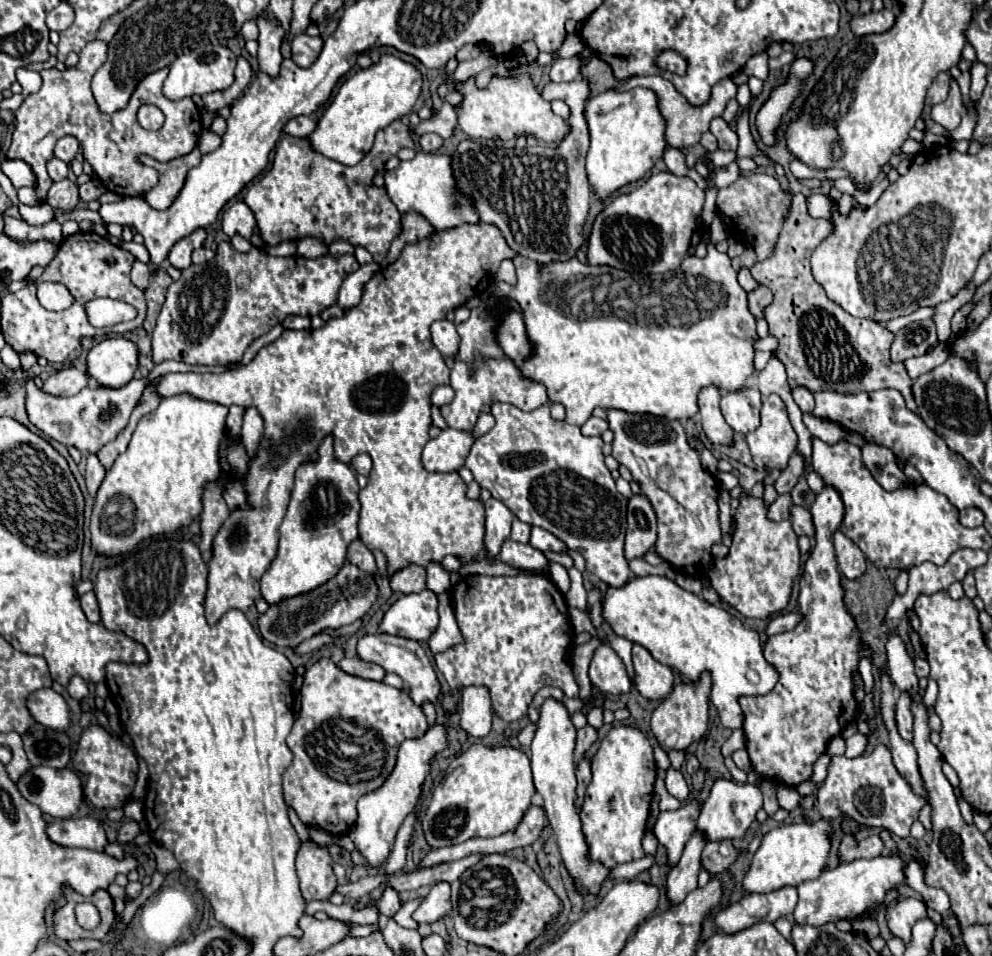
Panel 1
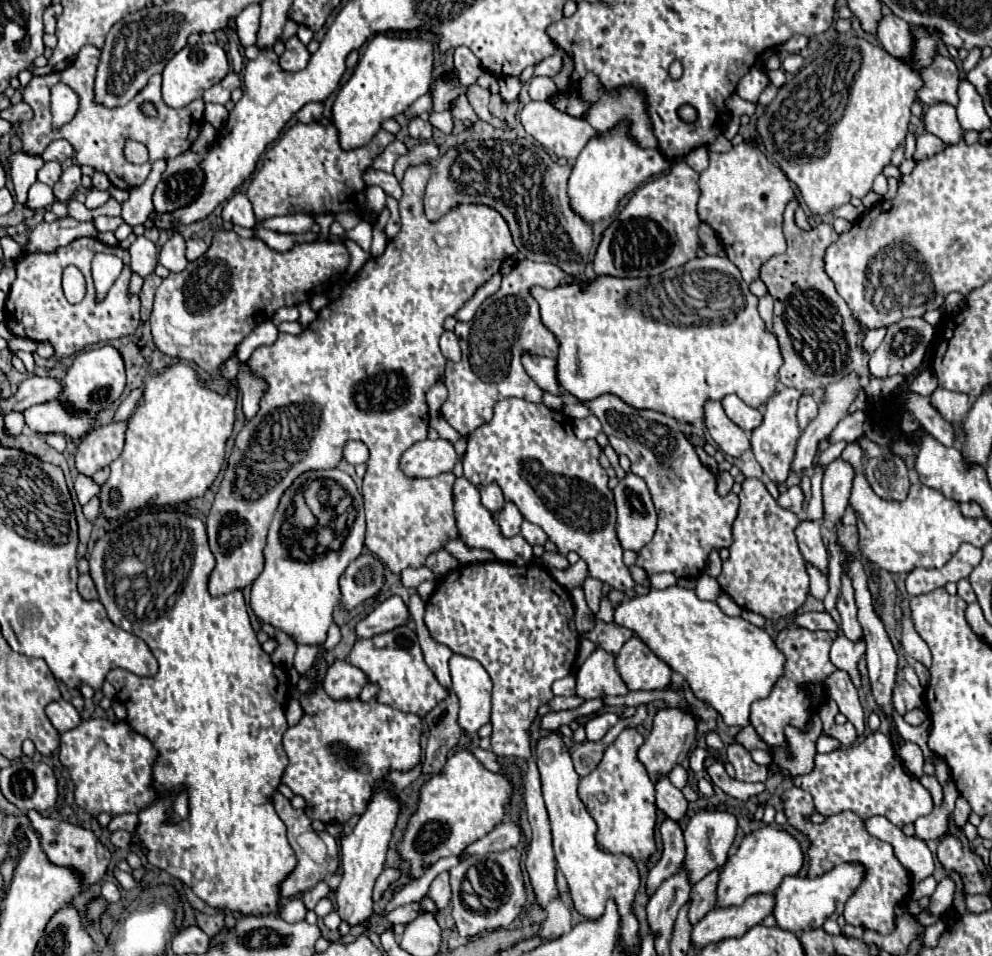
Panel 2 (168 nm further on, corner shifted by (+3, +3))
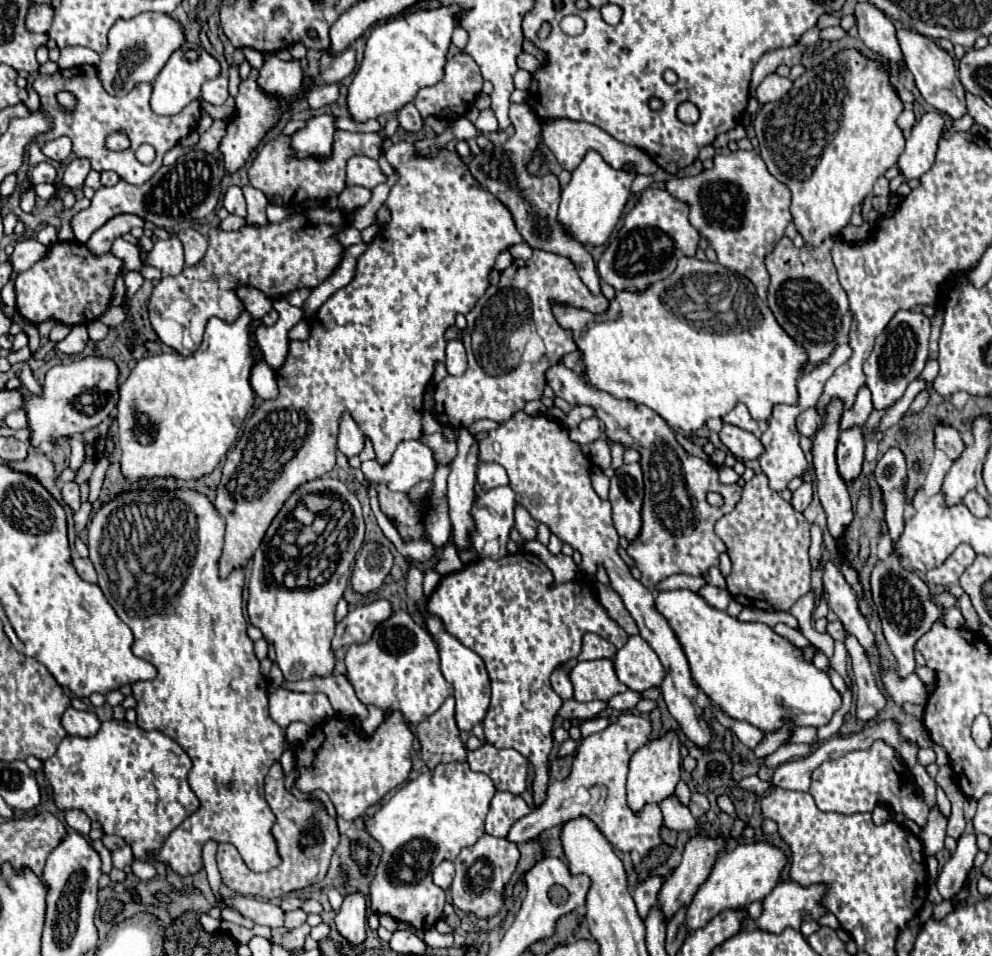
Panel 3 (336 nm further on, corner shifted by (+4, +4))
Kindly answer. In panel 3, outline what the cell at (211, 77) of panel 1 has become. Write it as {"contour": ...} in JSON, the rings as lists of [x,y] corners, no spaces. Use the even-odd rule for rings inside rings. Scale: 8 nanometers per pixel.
{"contour":[[[187,42],[185,46],[181,46],[179,50],[175,50],[171,54],[169,62],[163,66],[159,76],[153,80],[153,92],[151,92],[151,100],[149,100],[151,110],[159,116],[173,116],[173,114],[181,112],[191,100],[197,100],[201,96],[201,86],[207,80],[215,78],[219,72],[221,72],[221,66],[213,56],[209,56],[201,46]],[[187,54],[193,54],[195,58],[193,56],[187,58]]]}

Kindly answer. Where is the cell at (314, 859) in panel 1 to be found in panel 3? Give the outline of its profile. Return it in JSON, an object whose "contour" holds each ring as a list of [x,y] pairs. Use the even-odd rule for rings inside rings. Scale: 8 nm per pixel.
{"contour":[[[275,762],[269,768],[269,774],[265,776],[265,800],[277,818],[271,828],[271,834],[275,838],[281,864],[267,872],[257,874],[245,866],[243,858],[239,856],[239,852],[233,844],[219,844],[217,868],[221,872],[223,882],[237,894],[275,900],[287,892],[315,886],[325,878],[331,854],[339,844],[339,830],[337,830],[337,820],[327,814],[327,808],[321,800],[311,800],[309,796],[297,798],[295,794],[291,794],[285,788],[285,772],[279,762]],[[311,826],[317,826],[317,828],[311,828]],[[307,834],[313,834],[315,838],[305,838]]]}

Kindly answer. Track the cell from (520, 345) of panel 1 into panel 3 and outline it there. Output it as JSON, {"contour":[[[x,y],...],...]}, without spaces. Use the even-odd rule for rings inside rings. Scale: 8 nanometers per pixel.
{"contour":[[[563,364],[547,370],[547,384],[553,388],[555,396],[561,396],[571,406],[593,406],[595,414],[605,426],[607,438],[621,442],[627,448],[635,448],[641,454],[641,468],[645,474],[645,496],[641,510],[643,526],[639,536],[627,548],[627,554],[643,574],[641,584],[651,592],[657,592],[657,584],[673,574],[703,576],[711,566],[719,566],[719,556],[727,552],[727,546],[715,536],[713,526],[723,514],[729,514],[735,508],[741,498],[741,486],[721,484],[717,468],[709,460],[703,462],[701,458],[687,454],[677,444],[675,432],[647,406],[619,400],[607,392],[591,388],[581,374],[565,368]],[[711,490],[723,494],[725,504],[721,508],[707,504],[705,496]]]}

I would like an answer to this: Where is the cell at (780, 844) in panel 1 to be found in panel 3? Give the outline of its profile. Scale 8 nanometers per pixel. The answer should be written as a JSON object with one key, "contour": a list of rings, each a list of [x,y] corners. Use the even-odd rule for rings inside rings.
{"contour":[[[769,842],[739,844],[735,850],[729,850],[723,856],[719,856],[711,868],[709,878],[699,886],[697,894],[687,906],[687,916],[685,916],[687,932],[703,928],[713,916],[721,914],[723,910],[739,910],[747,908],[755,900],[763,900],[779,882],[783,866],[785,866],[783,852],[771,846]]]}

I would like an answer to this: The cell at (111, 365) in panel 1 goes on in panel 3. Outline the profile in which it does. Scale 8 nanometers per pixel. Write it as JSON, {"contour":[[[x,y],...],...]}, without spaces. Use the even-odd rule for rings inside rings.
{"contour":[[[81,358],[67,364],[53,366],[43,382],[41,394],[29,394],[25,398],[25,414],[31,430],[31,446],[39,448],[43,442],[59,446],[61,438],[69,440],[75,434],[83,434],[85,430],[95,428],[103,420],[109,418],[111,410],[117,406],[117,366],[105,358]],[[93,394],[95,396],[95,412],[87,416],[87,412],[79,412],[75,408],[75,396]]]}

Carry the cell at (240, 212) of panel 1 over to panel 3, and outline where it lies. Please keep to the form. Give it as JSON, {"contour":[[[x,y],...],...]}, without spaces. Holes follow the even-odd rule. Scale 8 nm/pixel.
{"contour":[[[231,186],[225,194],[225,200],[223,200],[223,206],[227,208],[227,212],[231,214],[237,214],[237,216],[247,216],[247,206],[245,206],[245,198],[243,198],[243,192],[239,186]]]}

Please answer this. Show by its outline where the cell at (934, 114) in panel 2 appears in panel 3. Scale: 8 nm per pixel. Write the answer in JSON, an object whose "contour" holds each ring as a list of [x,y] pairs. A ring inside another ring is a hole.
{"contour":[[[925,112],[923,118],[913,126],[907,138],[905,152],[899,158],[899,172],[905,180],[921,178],[933,164],[937,142],[943,134],[943,116],[939,112]]]}

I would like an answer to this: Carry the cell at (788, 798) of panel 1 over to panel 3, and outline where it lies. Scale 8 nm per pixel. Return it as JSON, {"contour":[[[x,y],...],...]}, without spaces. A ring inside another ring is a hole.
{"contour":[[[695,836],[695,838],[689,840],[689,844],[685,846],[685,852],[683,852],[681,864],[673,870],[673,874],[663,882],[663,886],[659,890],[659,902],[657,902],[657,906],[659,906],[665,922],[669,922],[671,916],[675,916],[675,912],[679,908],[687,906],[693,900],[697,888],[707,880],[707,876],[711,872],[711,866],[715,864],[715,858],[717,858],[719,850],[723,850],[723,840],[721,838],[713,840],[709,836]]]}

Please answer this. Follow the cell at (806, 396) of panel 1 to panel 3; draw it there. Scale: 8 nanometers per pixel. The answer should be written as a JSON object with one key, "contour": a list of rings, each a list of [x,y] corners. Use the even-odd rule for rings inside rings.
{"contour":[[[809,408],[809,410],[805,410],[805,412],[801,412],[797,416],[797,430],[799,430],[801,436],[813,438],[815,432],[817,432],[817,428],[819,428],[819,422],[821,422],[819,412],[815,408]]]}

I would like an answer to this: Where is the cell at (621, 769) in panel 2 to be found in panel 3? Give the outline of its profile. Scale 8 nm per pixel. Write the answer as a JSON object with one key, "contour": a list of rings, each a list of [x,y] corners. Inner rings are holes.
{"contour":[[[623,712],[617,716],[615,724],[609,724],[603,732],[591,734],[581,740],[571,774],[565,780],[549,784],[547,790],[547,800],[535,808],[531,814],[515,822],[515,826],[509,830],[509,840],[511,842],[527,842],[541,834],[547,828],[561,826],[567,820],[575,820],[579,816],[589,818],[595,822],[599,832],[609,840],[609,844],[621,852],[631,852],[637,850],[639,854],[649,852],[651,848],[661,844],[661,824],[663,816],[657,804],[645,806],[639,814],[635,814],[627,806],[625,798],[625,780],[629,772],[629,758],[633,756],[635,750],[639,750],[643,744],[649,742],[651,734],[651,720],[641,716],[641,714],[631,714]]]}

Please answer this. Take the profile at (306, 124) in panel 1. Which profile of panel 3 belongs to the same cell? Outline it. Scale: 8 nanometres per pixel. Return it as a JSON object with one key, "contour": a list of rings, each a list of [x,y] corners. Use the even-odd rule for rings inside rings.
{"contour":[[[323,84],[323,86],[313,86],[309,90],[309,108],[319,110],[321,106],[333,104],[339,98],[339,86],[337,84]]]}

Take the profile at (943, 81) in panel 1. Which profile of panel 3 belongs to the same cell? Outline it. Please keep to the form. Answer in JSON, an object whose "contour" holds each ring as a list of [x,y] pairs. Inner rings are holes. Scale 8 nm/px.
{"contour":[[[901,28],[901,30],[897,30],[897,38],[899,38],[899,46],[903,50],[907,68],[915,76],[917,88],[923,94],[923,98],[927,100],[927,104],[931,104],[937,112],[951,116],[953,120],[961,118],[967,112],[967,108],[965,108],[965,88],[963,88],[963,84],[957,76],[953,58],[943,48],[939,48],[931,38],[923,36],[919,32]]]}

